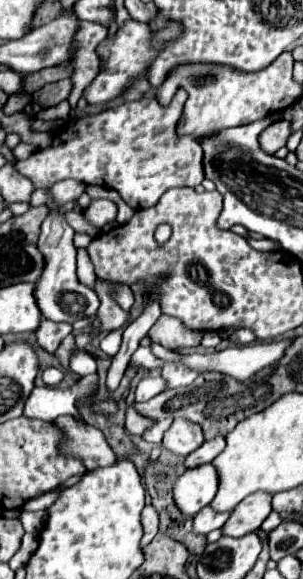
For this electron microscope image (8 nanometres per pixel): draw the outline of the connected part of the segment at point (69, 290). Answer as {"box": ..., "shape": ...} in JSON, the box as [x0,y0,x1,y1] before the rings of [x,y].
{"box":[35,214,99,322],"shape":[[[49,214],[41,226],[41,236],[37,242],[39,252],[45,256],[45,268],[41,280],[35,284],[35,300],[41,314],[53,322],[69,322],[83,316],[95,316],[99,298],[93,288],[85,286],[77,278],[76,256],[77,250],[73,246],[73,228],[65,222],[63,214]]]}

